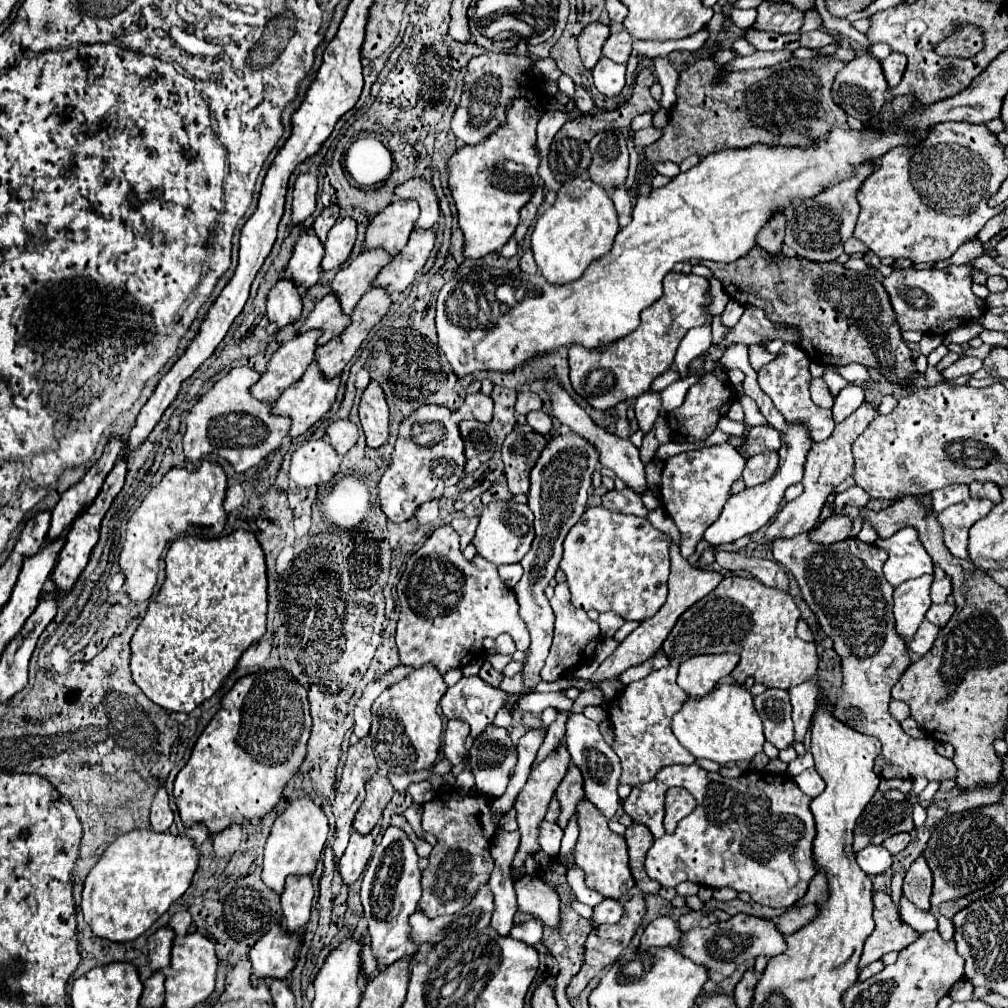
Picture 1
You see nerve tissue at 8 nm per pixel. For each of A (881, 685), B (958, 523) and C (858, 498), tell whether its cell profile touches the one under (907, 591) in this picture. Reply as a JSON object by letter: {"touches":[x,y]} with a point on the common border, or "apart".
{"A":{"touches":[893,616]},"B":"apart","C":"apart"}

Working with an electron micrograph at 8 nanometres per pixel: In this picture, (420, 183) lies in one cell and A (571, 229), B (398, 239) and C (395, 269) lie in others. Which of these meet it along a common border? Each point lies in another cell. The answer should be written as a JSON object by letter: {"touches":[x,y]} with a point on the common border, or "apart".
{"A":"apart","B":{"touches":[417,205]},"C":{"touches":[426,227]}}

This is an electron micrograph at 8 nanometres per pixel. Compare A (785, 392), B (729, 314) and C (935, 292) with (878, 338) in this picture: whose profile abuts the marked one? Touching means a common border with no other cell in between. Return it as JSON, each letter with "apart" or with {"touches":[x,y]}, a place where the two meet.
{"A":{"touches":[804,352]},"B":{"touches":[738,302]},"C":{"touches":[892,306]}}

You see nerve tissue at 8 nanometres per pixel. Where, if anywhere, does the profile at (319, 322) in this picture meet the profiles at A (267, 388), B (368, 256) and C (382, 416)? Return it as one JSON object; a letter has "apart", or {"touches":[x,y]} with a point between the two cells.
{"A":{"touches":[314,329]},"B":{"touches":[340,303]},"C":"apart"}

